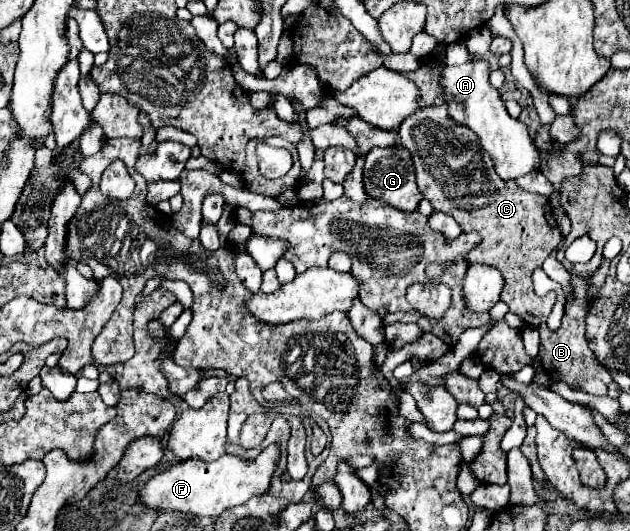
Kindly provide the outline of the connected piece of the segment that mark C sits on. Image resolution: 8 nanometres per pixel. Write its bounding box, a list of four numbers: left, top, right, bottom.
[399,104,561,328]

